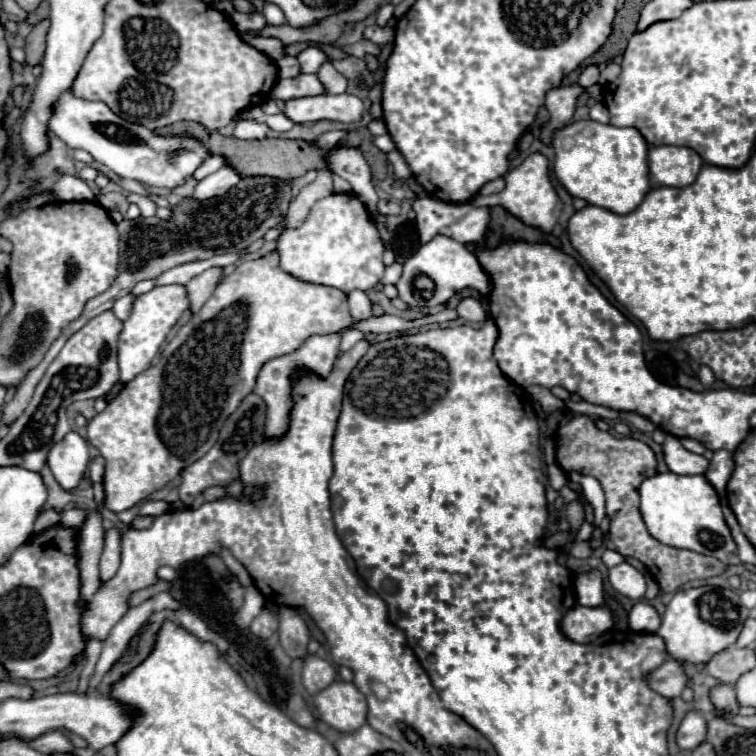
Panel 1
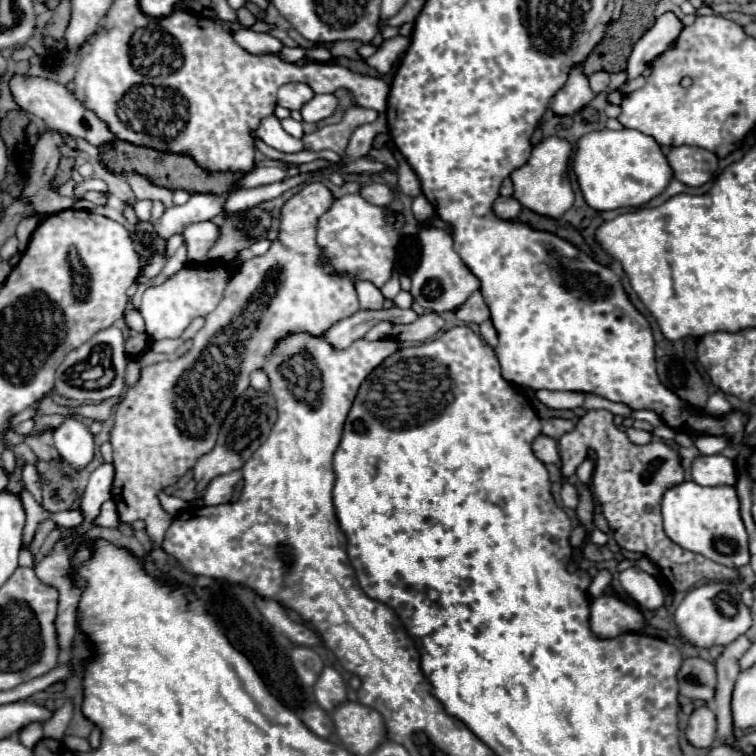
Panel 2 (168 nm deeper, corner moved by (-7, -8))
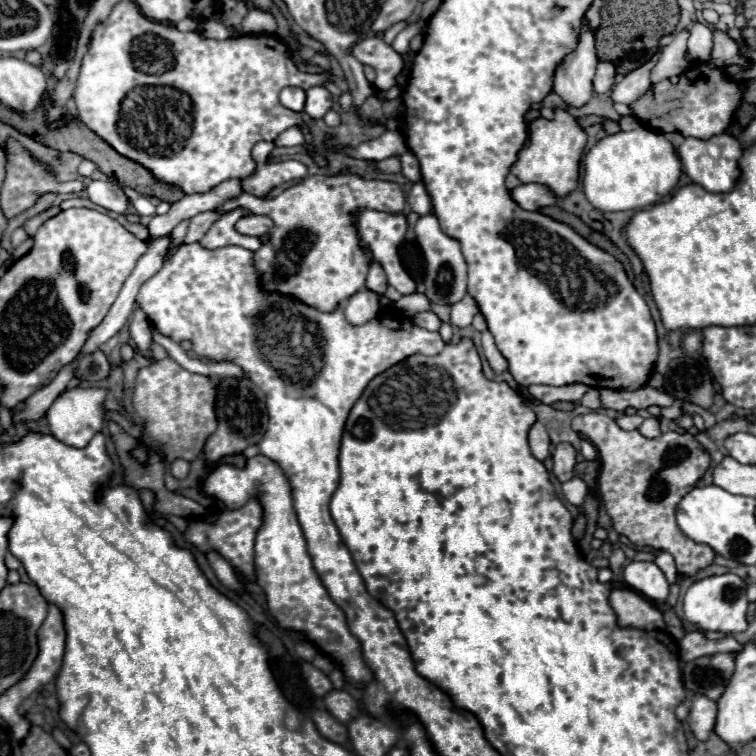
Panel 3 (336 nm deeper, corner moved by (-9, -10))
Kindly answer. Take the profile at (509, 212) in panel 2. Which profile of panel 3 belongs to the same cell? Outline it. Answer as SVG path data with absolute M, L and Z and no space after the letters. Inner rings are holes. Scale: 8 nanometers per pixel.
M520 184L518 188L510 190L510 196L522 210L538 210L544 206L558 204L552 192L540 184L526 184L526 186Z

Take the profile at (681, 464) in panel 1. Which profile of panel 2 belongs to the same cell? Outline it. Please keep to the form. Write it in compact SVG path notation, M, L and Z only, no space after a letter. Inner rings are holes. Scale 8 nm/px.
M722 454L698 456L692 464L692 478L700 486L736 486L734 460Z

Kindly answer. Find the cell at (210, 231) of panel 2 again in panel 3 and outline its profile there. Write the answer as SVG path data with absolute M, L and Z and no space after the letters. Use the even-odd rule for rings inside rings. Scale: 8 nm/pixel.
M236 208L232 210L230 214L224 214L218 222L212 224L212 228L206 232L206 236L200 240L200 244L206 248L206 250L216 250L216 248L224 248L224 246L242 246L242 248L248 248L252 252L256 252L262 242L254 236L242 236L236 232L236 222L244 216L244 208Z

